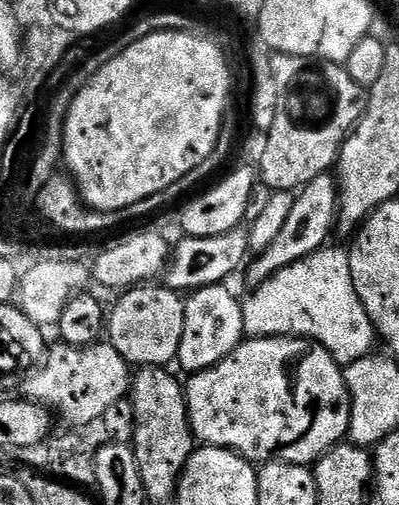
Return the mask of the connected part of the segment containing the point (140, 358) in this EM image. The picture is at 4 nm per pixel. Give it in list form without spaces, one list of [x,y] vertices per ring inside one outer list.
[[[142,284],[128,292],[122,293],[117,307],[112,307],[107,318],[107,342],[122,354],[125,361],[137,368],[165,368],[177,362],[177,353],[183,340],[185,331],[185,304],[186,299],[176,290],[169,289],[168,285]]]

